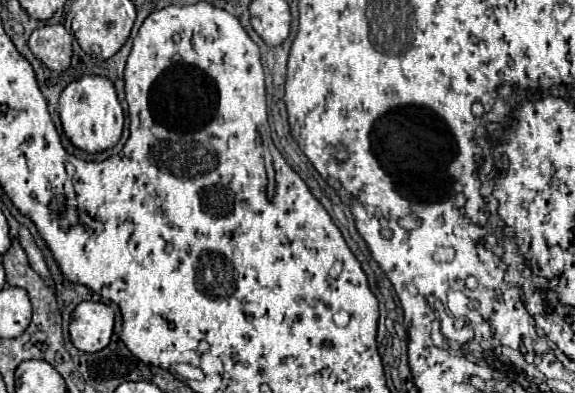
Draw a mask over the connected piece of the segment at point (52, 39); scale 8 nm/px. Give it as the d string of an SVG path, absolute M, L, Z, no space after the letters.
M42 25L30 35L30 51L34 57L52 71L64 71L72 57L72 35L58 25Z

